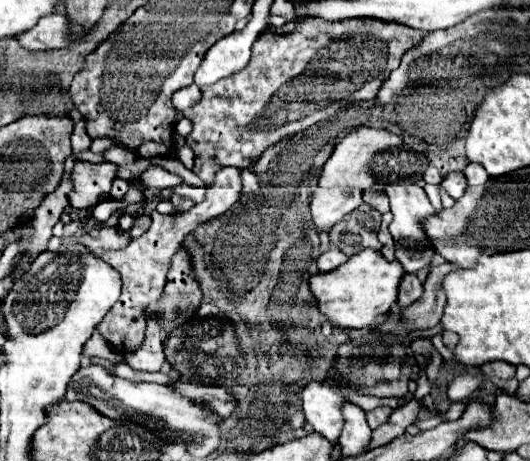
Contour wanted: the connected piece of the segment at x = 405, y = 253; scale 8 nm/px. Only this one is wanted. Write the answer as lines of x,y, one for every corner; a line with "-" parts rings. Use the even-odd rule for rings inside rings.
399,181
389,183
385,187
385,195
391,201
391,211
393,211
393,223
389,227
393,239
395,239
395,257
399,259
399,263
403,265
403,269
407,273
415,273
419,269
423,269
425,265
431,265
431,259
435,255
433,247
429,245
429,239
425,237
423,229
421,229
421,221
429,215
435,213
433,205
429,203
423,187
415,182

